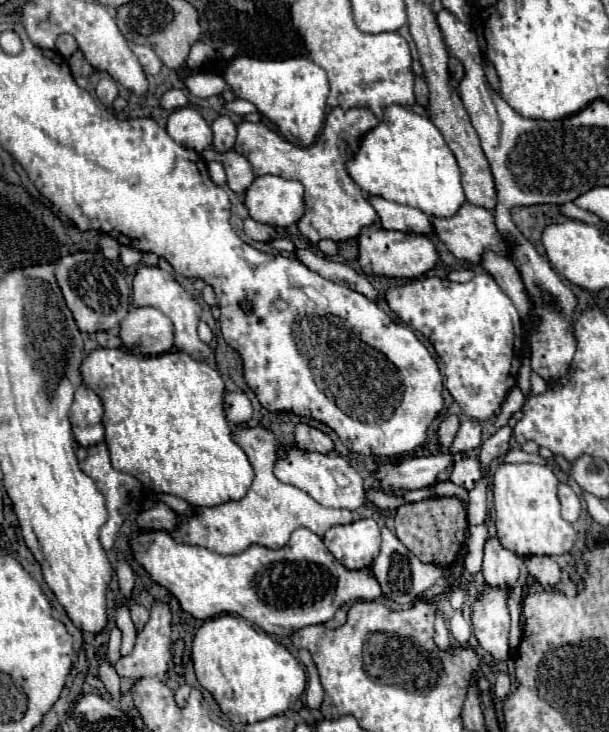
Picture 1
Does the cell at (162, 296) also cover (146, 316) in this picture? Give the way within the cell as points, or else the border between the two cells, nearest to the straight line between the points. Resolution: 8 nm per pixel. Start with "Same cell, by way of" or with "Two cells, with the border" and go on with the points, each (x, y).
Two cells, with the border (132, 306), (156, 307), (166, 317), (170, 318), (174, 326), (173, 350)

